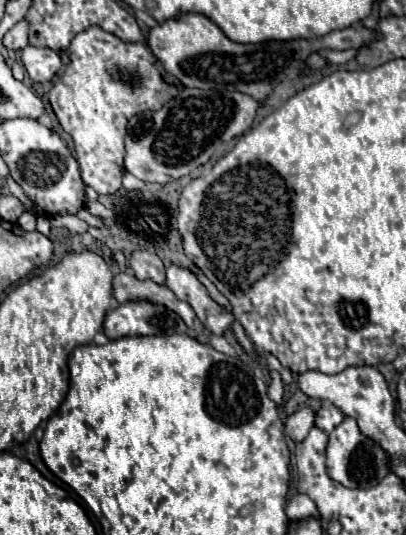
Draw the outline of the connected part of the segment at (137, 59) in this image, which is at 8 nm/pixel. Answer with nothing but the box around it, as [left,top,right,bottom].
[49,26,185,194]

